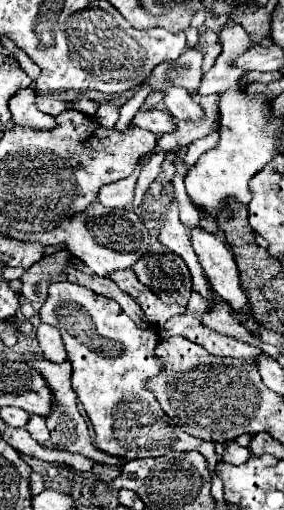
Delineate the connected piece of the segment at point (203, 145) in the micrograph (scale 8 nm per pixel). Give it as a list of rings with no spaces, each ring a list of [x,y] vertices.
[[[216,131],[202,139],[195,140],[188,145],[188,151],[183,159],[186,168],[185,176],[187,176],[190,167],[197,162],[198,158],[206,151],[216,147],[218,141],[219,135]]]

